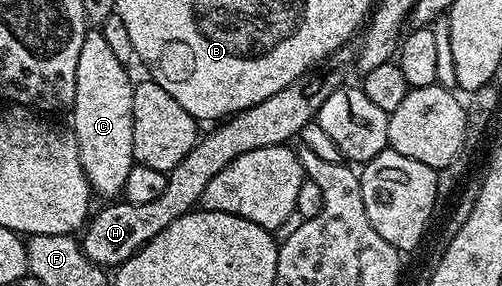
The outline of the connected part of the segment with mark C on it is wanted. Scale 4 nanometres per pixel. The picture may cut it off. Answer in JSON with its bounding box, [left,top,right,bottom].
[71,29,135,198]

